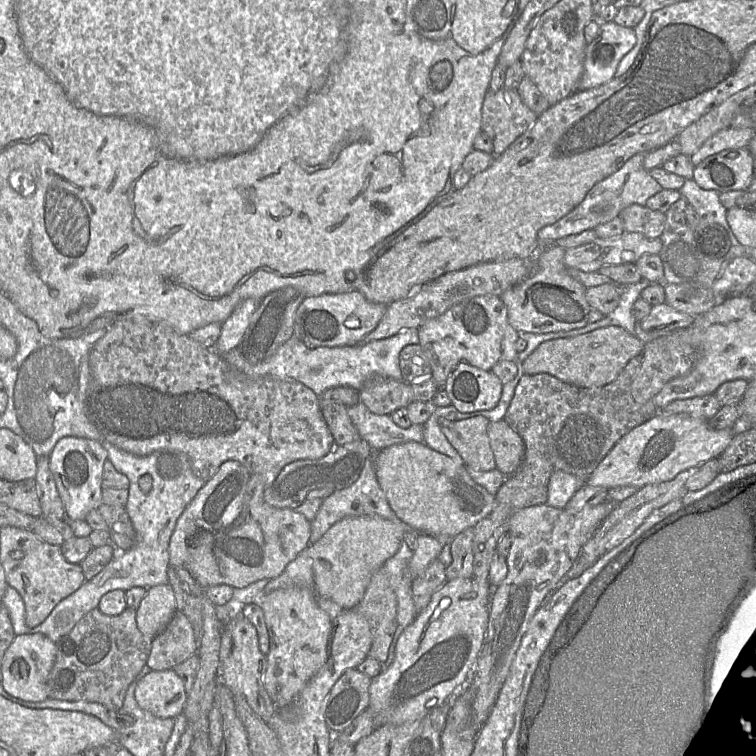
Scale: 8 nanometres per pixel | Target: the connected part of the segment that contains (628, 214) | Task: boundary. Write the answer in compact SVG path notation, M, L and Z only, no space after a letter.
M638 204L626 207L618 217L623 223L625 232L641 233L649 239L661 237L666 223L664 213Z

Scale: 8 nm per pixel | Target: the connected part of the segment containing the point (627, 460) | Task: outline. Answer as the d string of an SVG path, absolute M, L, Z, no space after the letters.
M658 412L655 416L625 434L587 478L585 484L605 489L620 486L633 486L640 489L649 484L666 482L689 468L718 458L728 447L735 434L735 428L715 430L705 420L688 415L661 415Z

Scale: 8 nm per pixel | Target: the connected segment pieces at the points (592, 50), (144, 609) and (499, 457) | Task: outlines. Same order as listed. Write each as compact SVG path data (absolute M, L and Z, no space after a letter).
M614 21L601 22L598 35L585 48L584 72L579 90L600 86L614 78L619 62L635 44L633 28Z
M169 584L148 589L136 610L136 622L140 632L154 638L169 624L176 612L176 599Z
M505 420L490 422L487 433L496 468L505 476L512 475L523 460L522 438Z

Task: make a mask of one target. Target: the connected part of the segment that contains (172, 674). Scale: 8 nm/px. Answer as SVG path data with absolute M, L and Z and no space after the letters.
M174 669L150 671L135 688L139 707L158 718L174 718L183 714L187 698L184 682Z

